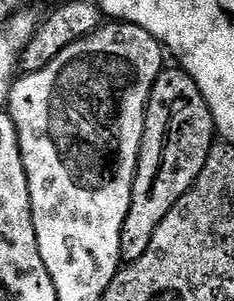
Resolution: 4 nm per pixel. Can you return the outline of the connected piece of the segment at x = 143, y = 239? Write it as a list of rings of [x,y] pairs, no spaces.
[[[180,66],[163,67],[152,86],[146,107],[146,129],[142,149],[138,155],[138,169],[134,175],[132,202],[120,238],[123,261],[138,260],[148,250],[156,226],[164,222],[168,210],[194,184],[194,179],[204,170],[210,147],[216,143],[214,119],[200,86]]]

